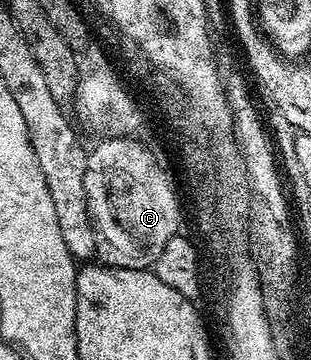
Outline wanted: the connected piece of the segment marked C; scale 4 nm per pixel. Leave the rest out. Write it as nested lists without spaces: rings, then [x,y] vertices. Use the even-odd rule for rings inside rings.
[[[109,135],[98,143],[94,149],[90,148],[85,154],[85,170],[83,171],[83,187],[87,187],[87,207],[89,214],[93,220],[93,226],[97,229],[97,236],[111,252],[103,257],[104,264],[114,265],[117,269],[148,269],[155,263],[155,259],[159,259],[159,251],[163,251],[163,247],[167,247],[167,239],[178,236],[181,225],[181,205],[183,207],[182,198],[179,196],[178,186],[172,181],[167,174],[161,170],[159,162],[153,158],[153,153],[145,145],[140,145],[134,138],[129,135]]]

